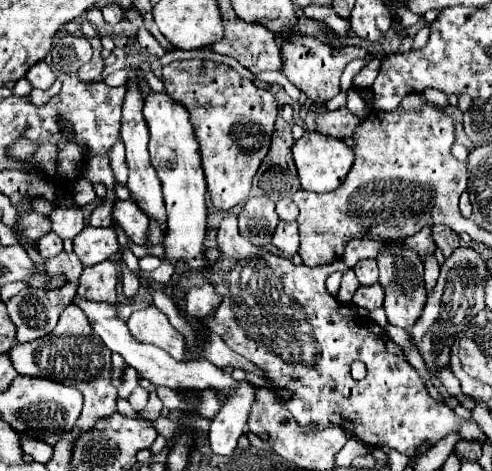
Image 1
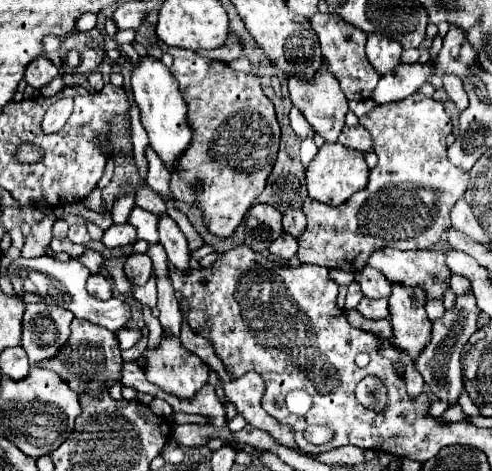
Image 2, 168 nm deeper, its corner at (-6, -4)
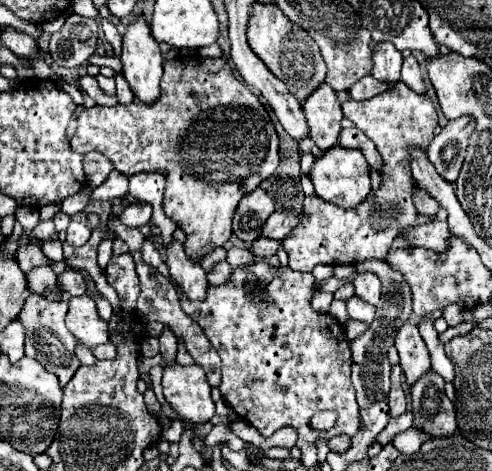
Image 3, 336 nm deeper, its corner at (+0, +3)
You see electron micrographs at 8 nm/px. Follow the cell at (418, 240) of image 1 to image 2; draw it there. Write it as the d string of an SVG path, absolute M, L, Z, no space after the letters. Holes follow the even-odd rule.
M384 247L382 251L374 251L368 259L368 265L382 271L388 281L394 283L404 283L408 287L424 287L426 289L426 297L428 299L436 299L442 297L448 283L450 283L450 269L446 265L446 253L444 251L400 251L400 249L392 249L392 247Z

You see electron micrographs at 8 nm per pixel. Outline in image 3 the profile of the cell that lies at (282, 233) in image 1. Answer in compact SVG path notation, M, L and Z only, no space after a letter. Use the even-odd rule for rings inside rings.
M262 236L256 238L250 246L250 252L256 256L256 258L272 258L278 250L278 240L264 240Z

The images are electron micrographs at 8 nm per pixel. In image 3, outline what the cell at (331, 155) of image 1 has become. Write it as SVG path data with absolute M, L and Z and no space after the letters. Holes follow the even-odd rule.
M336 146L336 148L328 150L322 158L318 158L314 162L314 166L312 166L310 178L314 182L318 198L322 198L322 200L326 200L330 204L342 206L342 208L356 208L372 192L370 166L364 160L364 154L356 152L356 150L346 150L342 146Z

